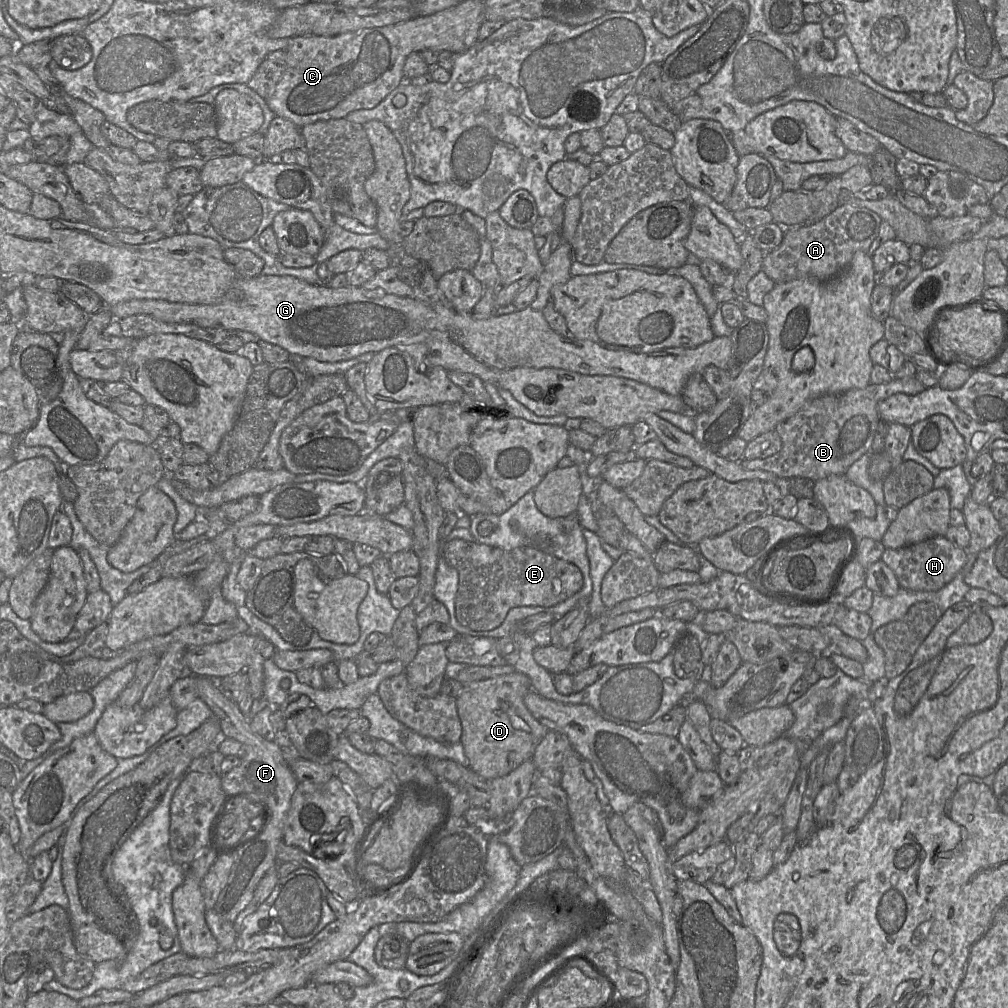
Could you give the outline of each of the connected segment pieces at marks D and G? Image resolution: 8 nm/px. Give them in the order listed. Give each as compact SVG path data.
M515 671L467 684L456 698L462 725L460 742L468 766L484 780L505 776L532 759L536 747L547 734L547 727L537 721L524 704L524 697L530 690L529 678Z
M578 195L567 198L564 204L564 220L560 227L561 244L552 252L537 277L538 290L535 300L525 309L510 314L491 315L477 319L472 313L459 313L451 306L430 306L416 298L371 291L361 287L345 286L332 288L310 284L293 276L259 275L253 278L237 278L223 299L214 304L175 303L165 300L138 299L121 302L107 307L114 320L128 316L145 314L159 321L172 324L194 324L200 327L222 327L230 332L247 331L259 339L276 344L287 350L295 358L314 358L321 362L340 362L356 358L365 353L377 353L407 341L423 331L439 330L450 334L469 354L489 367L511 369L516 367L558 368L582 375L605 375L627 378L656 388L669 395L682 396L687 380L692 374L702 373L708 366L727 370L731 357L729 336L714 337L711 341L695 348L666 348L653 353L632 353L623 350L606 349L590 340L579 340L572 336L556 333L543 316L543 309L551 300L551 290L556 285L566 283L572 276L572 240L581 217L581 200Z

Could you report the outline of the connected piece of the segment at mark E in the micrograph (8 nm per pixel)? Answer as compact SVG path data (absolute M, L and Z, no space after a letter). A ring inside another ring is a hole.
M452 539L441 542L441 557L459 574L455 598L456 617L463 626L476 631L492 630L500 626L508 611L514 607L557 605L576 594L583 586L583 576L577 566L532 547L503 550L475 541Z

